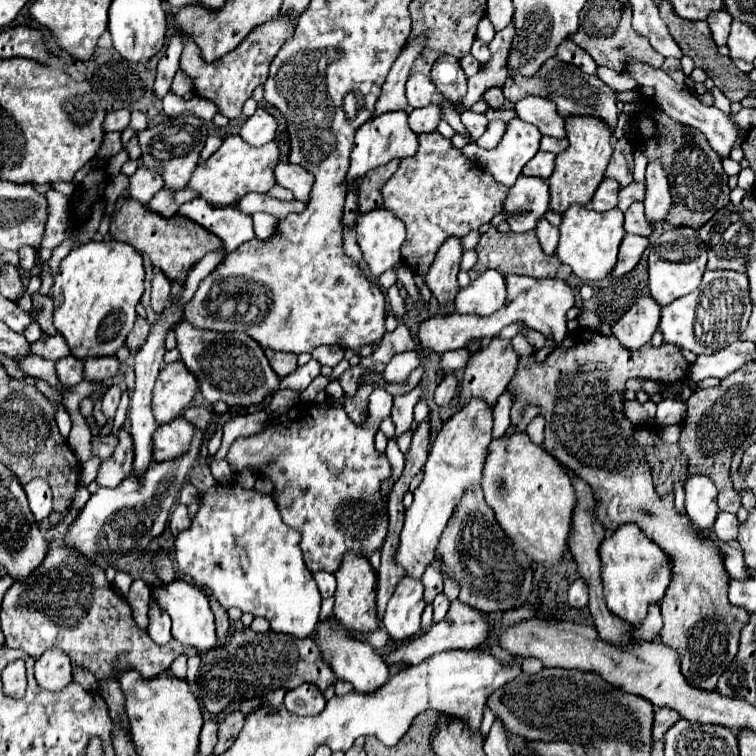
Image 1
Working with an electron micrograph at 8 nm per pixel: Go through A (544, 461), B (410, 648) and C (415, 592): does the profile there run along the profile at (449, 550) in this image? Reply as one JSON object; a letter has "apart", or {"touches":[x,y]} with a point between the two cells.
{"A":{"touches":[502,527]},"B":{"touches":[465,603]},"C":"apart"}

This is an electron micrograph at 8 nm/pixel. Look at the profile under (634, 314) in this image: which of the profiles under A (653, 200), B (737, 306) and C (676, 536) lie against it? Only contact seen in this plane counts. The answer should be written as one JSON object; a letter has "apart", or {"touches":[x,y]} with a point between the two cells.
{"A":"apart","B":{"touches":[659,317]},"C":{"touches":[628,348]}}

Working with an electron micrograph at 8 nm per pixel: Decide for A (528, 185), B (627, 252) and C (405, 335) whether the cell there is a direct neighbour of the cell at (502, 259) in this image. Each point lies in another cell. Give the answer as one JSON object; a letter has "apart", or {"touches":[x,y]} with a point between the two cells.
{"A":{"touches":[523,231]},"B":"apart","C":"apart"}

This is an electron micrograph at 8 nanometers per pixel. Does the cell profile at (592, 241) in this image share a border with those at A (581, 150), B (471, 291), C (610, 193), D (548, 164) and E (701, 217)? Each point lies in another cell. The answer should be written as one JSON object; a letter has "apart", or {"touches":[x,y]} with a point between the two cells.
{"A":{"touches":[575,204]},"B":"apart","C":{"touches":[599,211]},"D":"apart","E":"apart"}

